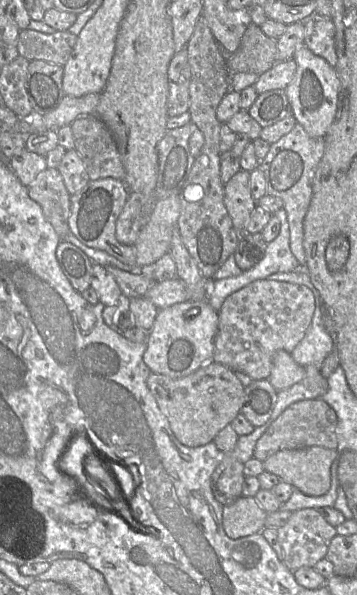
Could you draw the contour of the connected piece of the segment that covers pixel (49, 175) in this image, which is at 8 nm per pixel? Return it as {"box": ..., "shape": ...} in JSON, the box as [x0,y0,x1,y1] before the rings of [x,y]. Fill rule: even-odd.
{"box":[28,167,71,236],"shape":[[[48,167],[30,183],[28,194],[37,202],[45,219],[53,226],[59,236],[69,233],[71,195],[56,168]]]}

